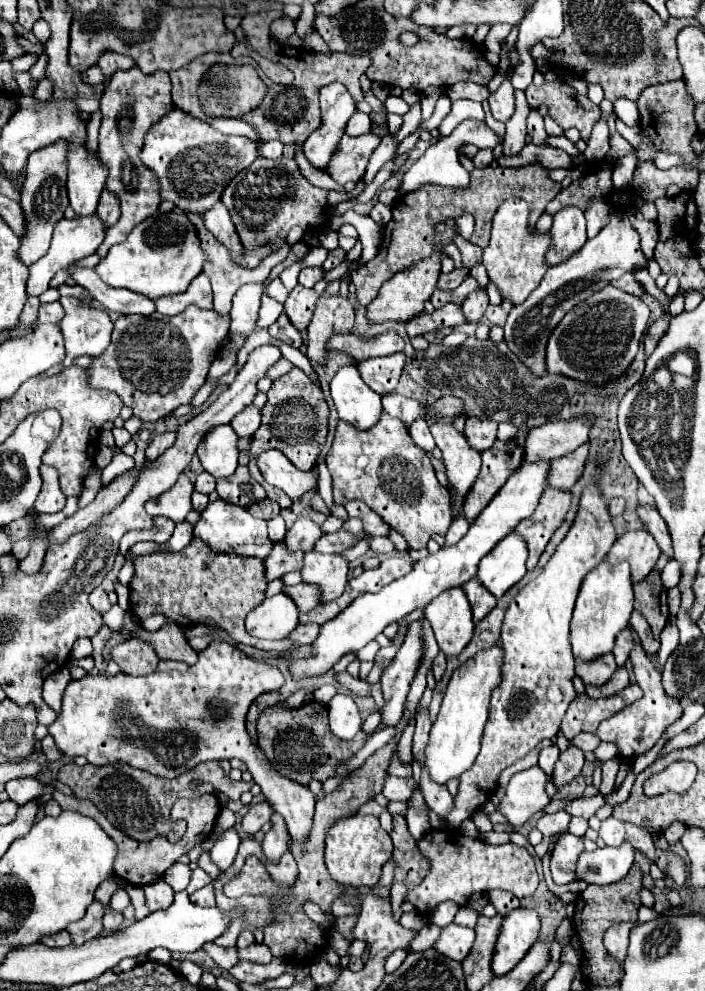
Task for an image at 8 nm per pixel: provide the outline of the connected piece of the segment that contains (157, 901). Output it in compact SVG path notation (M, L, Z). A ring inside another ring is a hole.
M163 879L153 881L151 885L147 885L143 889L145 889L145 897L147 897L147 907L151 911L167 909L173 903L173 889Z

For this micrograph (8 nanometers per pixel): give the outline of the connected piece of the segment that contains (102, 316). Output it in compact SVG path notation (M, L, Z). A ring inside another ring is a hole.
M61 297L59 303L65 309L61 331L65 337L67 357L63 361L63 367L69 367L75 357L97 357L99 353L103 353L103 349L107 349L111 341L113 331L113 321L109 319L109 315L93 305L81 305L81 301L75 297Z

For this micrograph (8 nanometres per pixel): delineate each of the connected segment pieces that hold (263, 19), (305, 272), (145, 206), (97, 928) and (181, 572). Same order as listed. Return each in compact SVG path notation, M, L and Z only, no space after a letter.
M259 11L259 13L247 13L243 17L243 29L245 35L251 41L251 47L261 53L263 57L271 59L271 61L279 61L285 63L285 67L289 67L295 73L295 79L291 85L277 85L273 83L269 77L263 75L263 71L259 69L261 79L267 85L267 95L261 103L259 109L247 113L245 117L241 117L243 121L251 123L263 137L265 141L271 139L283 139L283 143L305 143L305 139L321 125L321 109L319 109L319 89L329 85L329 83L343 83L347 87L347 91L353 95L355 101L363 101L363 91L359 85L359 77L367 71L369 67L369 57L367 55L351 55L351 53L337 53L337 51L325 51L325 53L313 53L309 49L297 49L297 47L287 47L287 45L279 45L271 41L269 35L269 25L273 19L281 17L283 11Z
M305 267L299 273L299 283L305 287L313 287L317 281L321 281L325 275L325 271L321 267Z
M133 67L129 71L115 73L115 77L105 87L101 99L103 119L99 129L99 157L109 169L107 189L115 193L121 201L121 219L107 231L105 241L97 249L101 259L113 245L123 243L135 225L151 217L161 203L159 183L155 181L155 173L151 173L151 169L147 169L141 163L139 153L143 149L143 139L151 129L151 125L159 123L161 117L165 117L171 109L173 109L171 79L169 73L165 71L145 75L141 73L139 67Z
M93 901L87 907L85 917L81 921L77 921L75 925L67 927L67 931L73 937L73 945L83 945L85 941L91 941L91 939L95 939L95 937L101 935L101 931L103 931L103 923L101 923L103 913L105 913L103 905L97 903L97 901Z
M197 537L177 553L157 551L149 555L131 555L131 551L127 551L127 559L131 559L135 569L129 583L129 601L131 613L133 617L137 617L137 621L143 621L155 613L165 615L171 623L177 623L183 629L213 621L237 643L265 651L291 649L291 641L287 639L261 641L245 631L247 613L265 599L267 581L263 577L263 559L245 559L227 553L215 553Z

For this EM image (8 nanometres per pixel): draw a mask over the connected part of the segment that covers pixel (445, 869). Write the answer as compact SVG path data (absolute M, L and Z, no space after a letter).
M429 831L419 839L419 849L423 857L429 859L429 873L409 895L407 901L415 905L417 911L429 913L443 901L453 901L457 905L467 905L473 893L503 889L511 891L515 897L533 895L539 883L535 861L526 848L513 843L489 845L481 839L463 837L461 831Z

